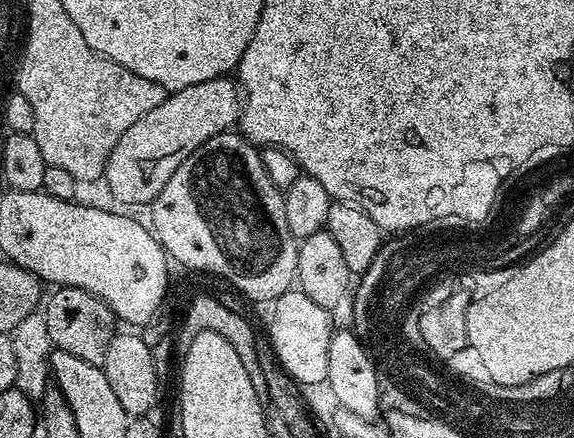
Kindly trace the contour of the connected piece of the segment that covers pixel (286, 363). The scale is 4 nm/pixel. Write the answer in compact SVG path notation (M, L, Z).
M298 288L287 290L271 303L267 337L286 372L290 372L290 376L301 387L327 383L330 340L334 336L332 317L330 311L314 304L314 300L310 300L310 296L306 296Z

